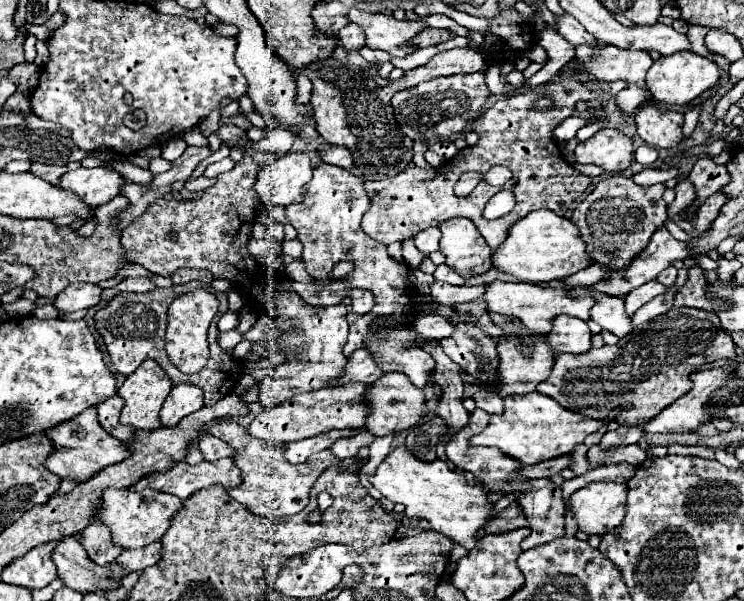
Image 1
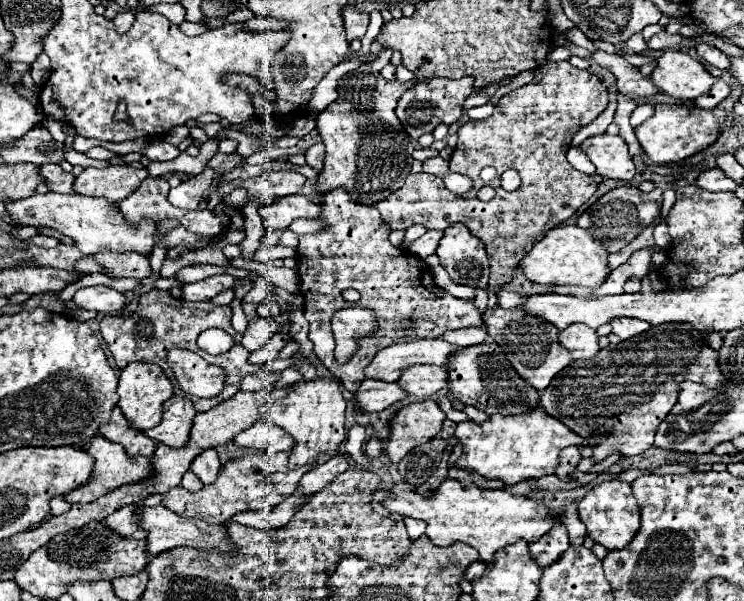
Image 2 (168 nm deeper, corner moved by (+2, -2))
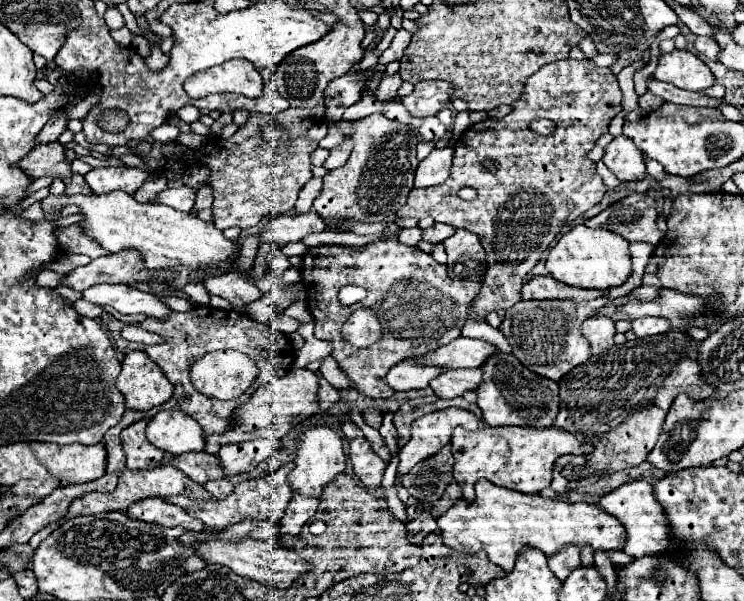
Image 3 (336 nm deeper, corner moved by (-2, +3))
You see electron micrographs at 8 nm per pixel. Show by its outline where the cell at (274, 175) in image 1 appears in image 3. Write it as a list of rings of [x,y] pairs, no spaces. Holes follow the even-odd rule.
[[[317,212],[307,214],[283,214],[273,218],[265,232],[261,234],[261,242],[277,242],[277,244],[289,244],[289,242],[301,242],[305,236],[313,232],[323,232],[327,228],[325,220],[317,216]]]

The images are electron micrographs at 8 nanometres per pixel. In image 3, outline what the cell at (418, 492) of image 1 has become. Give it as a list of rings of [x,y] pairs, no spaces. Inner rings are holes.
[[[487,480],[477,482],[477,498],[473,504],[459,500],[437,520],[437,526],[449,548],[469,554],[485,550],[489,560],[505,572],[513,570],[523,546],[539,548],[545,556],[553,556],[569,544],[591,546],[593,552],[621,550],[621,544],[625,544],[625,528],[621,528],[609,512],[597,508],[597,504],[567,504],[543,496],[527,496],[523,492],[497,488]]]

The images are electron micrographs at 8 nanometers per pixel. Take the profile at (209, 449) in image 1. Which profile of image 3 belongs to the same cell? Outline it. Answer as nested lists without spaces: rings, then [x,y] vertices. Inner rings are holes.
[[[205,452],[179,454],[179,456],[173,456],[171,462],[173,462],[175,468],[179,468],[185,476],[189,476],[197,484],[205,484],[209,480],[223,478],[219,458],[211,456],[211,454],[205,454]]]

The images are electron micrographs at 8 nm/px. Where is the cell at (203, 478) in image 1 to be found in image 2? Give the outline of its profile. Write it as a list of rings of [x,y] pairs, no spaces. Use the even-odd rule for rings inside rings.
[[[281,451],[273,457],[269,453],[249,453],[241,459],[227,461],[227,465],[221,469],[217,481],[213,485],[203,485],[199,491],[187,491],[185,487],[173,487],[169,493],[163,495],[149,495],[143,505],[165,505],[167,509],[183,515],[183,517],[199,517],[207,523],[225,523],[235,513],[245,509],[273,509],[279,505],[285,497],[289,497],[295,491],[295,485],[299,479],[311,469],[309,465],[301,465],[297,469],[289,469],[289,453]]]

